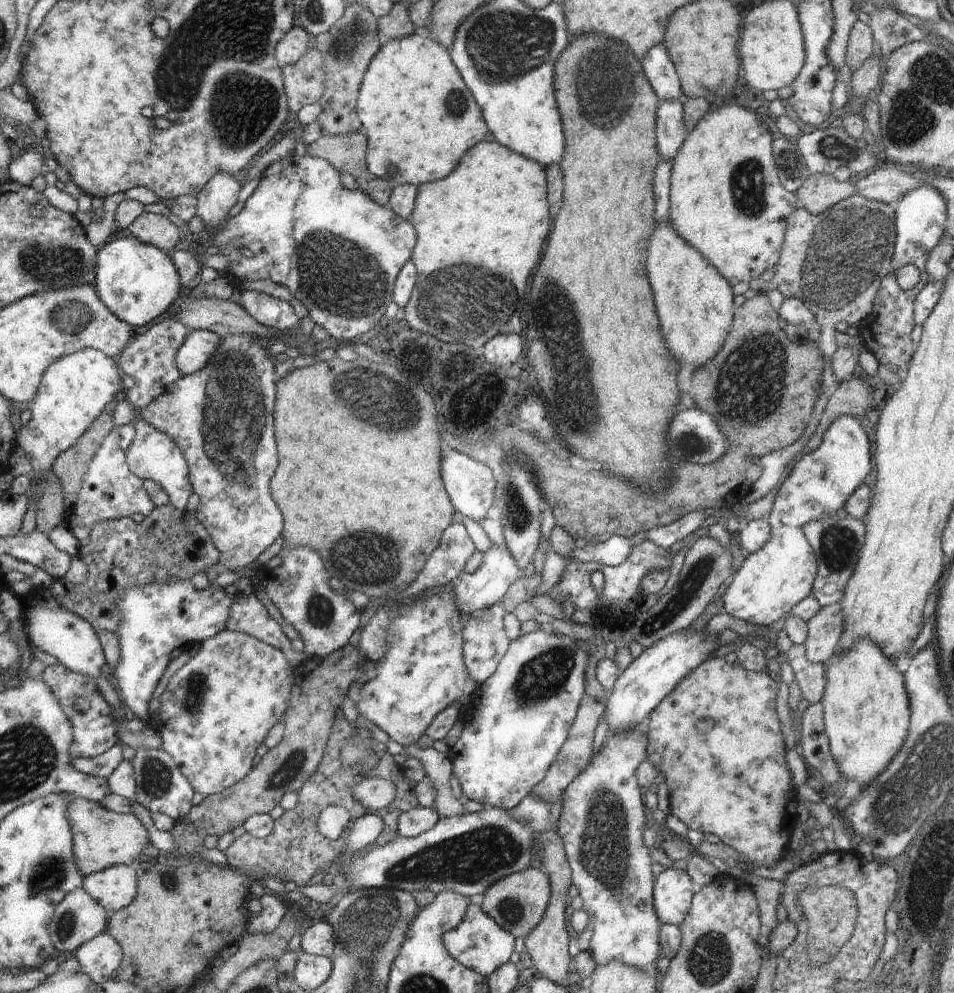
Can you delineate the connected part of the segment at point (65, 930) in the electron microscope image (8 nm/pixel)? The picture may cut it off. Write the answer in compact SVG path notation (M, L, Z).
M84 890L70 892L54 910L48 922L52 946L65 953L107 931L108 913Z

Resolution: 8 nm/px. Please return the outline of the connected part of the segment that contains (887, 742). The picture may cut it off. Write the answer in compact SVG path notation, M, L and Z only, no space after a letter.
M862 638L854 648L832 654L824 665L824 708L825 734L829 741L830 753L838 766L838 771L846 780L856 780L860 788L872 784L880 772L886 770L890 760L898 754L908 728L910 727L910 704L905 690L903 674L896 670L896 662L888 658L870 638Z

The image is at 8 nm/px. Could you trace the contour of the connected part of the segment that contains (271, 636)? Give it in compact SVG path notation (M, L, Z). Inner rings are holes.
M255 592L248 596L238 593L233 597L226 630L242 632L242 634L252 636L252 638L280 650L294 668L311 660L308 654L294 650L291 640L270 617Z

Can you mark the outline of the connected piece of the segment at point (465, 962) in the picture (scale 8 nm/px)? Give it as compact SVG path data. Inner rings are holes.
M472 902L468 904L466 914L456 929L442 936L442 944L450 956L458 960L465 968L486 977L509 962L514 952L515 940L516 938L510 932L503 930L500 924L496 924L480 906Z

